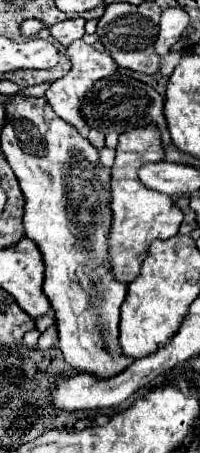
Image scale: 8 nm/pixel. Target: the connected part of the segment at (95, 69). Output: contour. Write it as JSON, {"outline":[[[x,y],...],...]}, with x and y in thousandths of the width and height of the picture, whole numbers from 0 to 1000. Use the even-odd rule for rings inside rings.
{"outline":[[[395,86],[395,91],[365,91],[365,95],[335,104],[335,130],[355,135],[355,157],[345,157],[325,170],[265,179],[255,192],[235,196],[225,214],[235,214],[235,223],[255,227],[265,245],[275,245],[315,267],[355,272],[365,280],[385,280],[385,285],[405,289],[405,285],[425,280],[425,267],[405,263],[395,232],[405,232],[415,214],[425,214],[425,201],[465,188],[465,179],[565,166],[565,161],[585,157],[585,139],[545,126],[545,117],[495,117],[495,113],[475,113],[455,99],[415,95],[405,86]]]}

